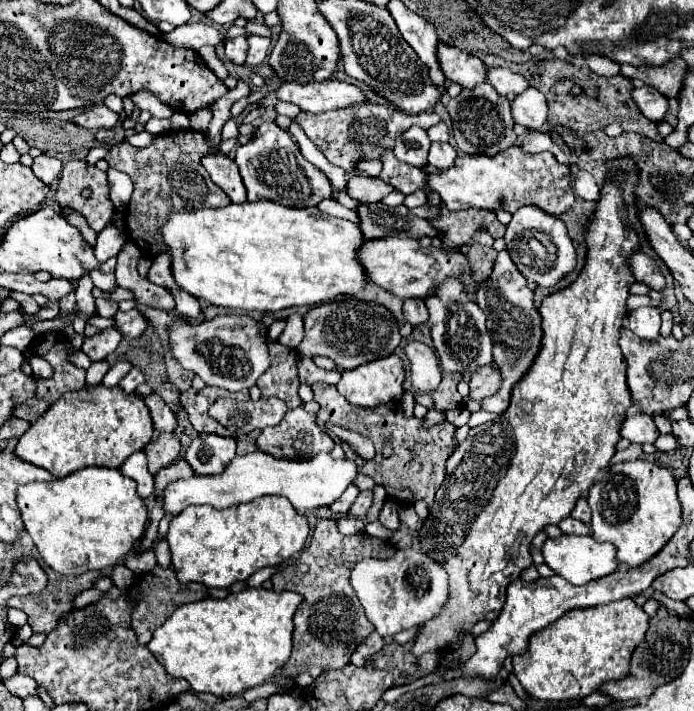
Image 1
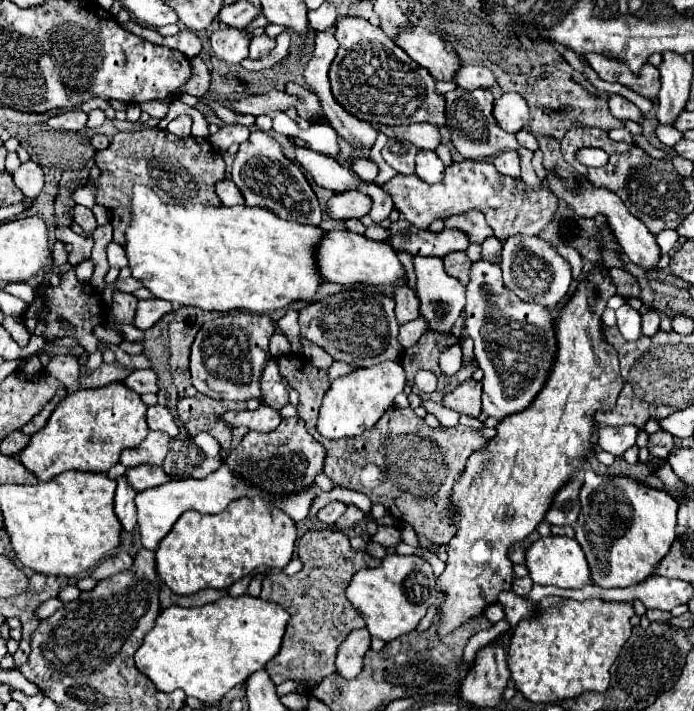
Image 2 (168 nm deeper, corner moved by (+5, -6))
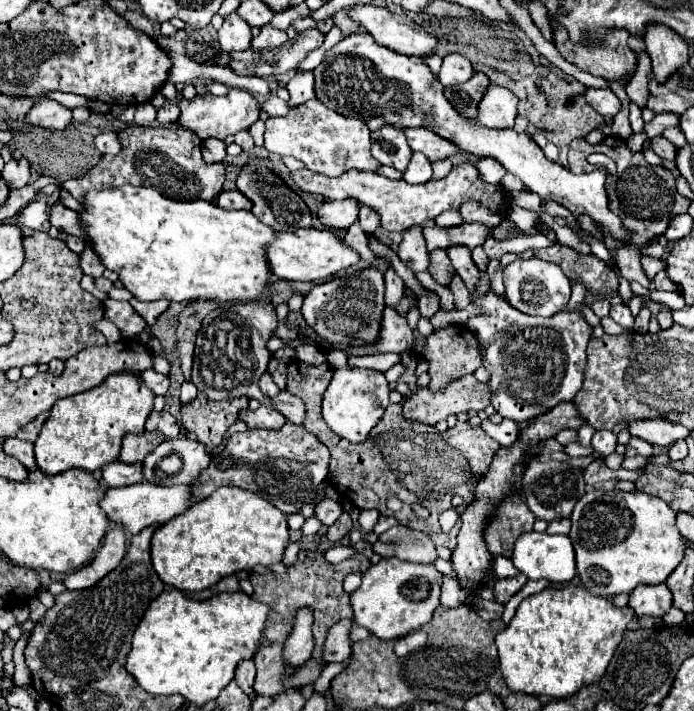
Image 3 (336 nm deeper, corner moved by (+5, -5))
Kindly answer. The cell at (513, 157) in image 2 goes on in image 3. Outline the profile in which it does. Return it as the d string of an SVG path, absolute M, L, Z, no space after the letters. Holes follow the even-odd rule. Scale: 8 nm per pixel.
M480 158L478 164L476 164L476 168L478 168L480 178L484 182L488 182L488 184L500 184L502 176L506 174L506 170L494 158Z

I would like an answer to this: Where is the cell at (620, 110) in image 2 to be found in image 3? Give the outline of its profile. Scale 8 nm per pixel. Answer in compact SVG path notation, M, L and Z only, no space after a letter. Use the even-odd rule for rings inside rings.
M586 88L584 98L602 116L616 116L620 112L620 100L610 88Z

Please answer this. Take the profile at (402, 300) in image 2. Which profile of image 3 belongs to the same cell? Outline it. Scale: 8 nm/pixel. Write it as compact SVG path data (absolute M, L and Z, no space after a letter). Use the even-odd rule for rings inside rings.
M390 266L386 272L384 272L384 286L386 286L386 304L388 306L396 306L400 302L400 298L404 296L404 282L402 278L394 272L394 268Z

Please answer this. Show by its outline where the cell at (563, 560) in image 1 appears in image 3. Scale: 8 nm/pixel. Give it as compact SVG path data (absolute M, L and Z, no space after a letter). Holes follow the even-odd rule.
M528 532L522 534L512 550L512 562L514 566L526 574L528 580L540 580L546 578L552 584L566 584L572 582L572 578L576 576L576 562L574 562L574 548L568 536L550 536L546 532Z

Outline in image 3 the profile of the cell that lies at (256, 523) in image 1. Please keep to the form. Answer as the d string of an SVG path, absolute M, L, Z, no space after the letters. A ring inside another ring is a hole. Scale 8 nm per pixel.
M224 486L192 504L184 514L158 526L152 542L152 566L160 580L182 592L210 588L220 578L282 560L288 544L286 516L258 494Z

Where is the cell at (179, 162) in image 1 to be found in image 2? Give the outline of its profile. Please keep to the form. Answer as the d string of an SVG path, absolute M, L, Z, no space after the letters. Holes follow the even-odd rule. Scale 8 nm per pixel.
M142 127L132 133L116 133L112 145L98 151L94 163L102 169L100 179L94 183L98 187L96 203L112 209L114 241L124 245L124 231L130 219L132 207L132 187L146 185L156 189L164 203L188 205L202 203L210 207L220 205L220 197L214 193L214 183L224 177L224 159L212 149L210 141L204 137L176 137L168 131L156 127Z

